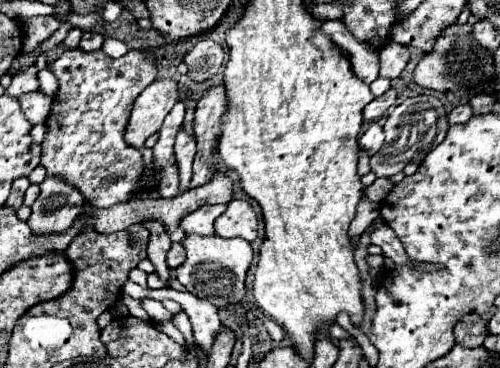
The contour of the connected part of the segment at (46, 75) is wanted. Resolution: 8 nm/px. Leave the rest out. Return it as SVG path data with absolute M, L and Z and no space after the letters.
M50 65L44 67L44 69L38 73L38 79L40 79L40 91L46 93L48 97L54 97L54 93L58 91L58 83L56 83L56 77L54 77Z

